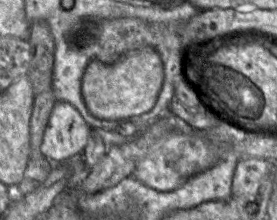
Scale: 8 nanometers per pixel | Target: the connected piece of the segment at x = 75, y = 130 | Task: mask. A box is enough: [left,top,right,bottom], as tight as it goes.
[41,101,92,164]

